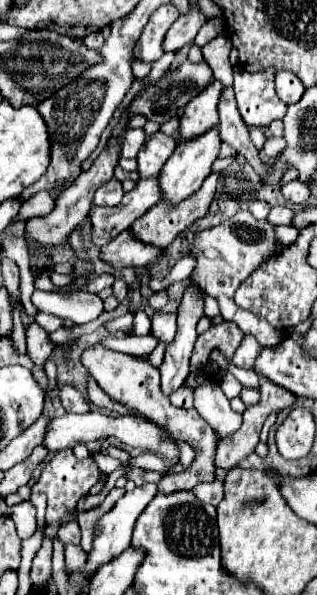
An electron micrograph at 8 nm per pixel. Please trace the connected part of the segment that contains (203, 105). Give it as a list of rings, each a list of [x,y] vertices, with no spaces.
[[[214,80],[210,86],[206,86],[206,90],[202,90],[202,94],[198,94],[198,98],[188,102],[180,118],[180,140],[194,138],[218,124],[218,100],[222,90],[224,86],[220,80]]]

